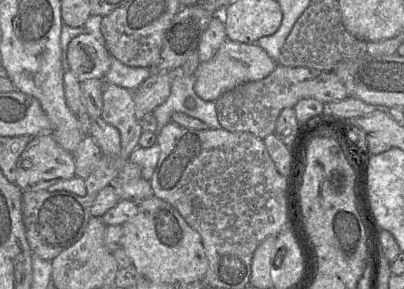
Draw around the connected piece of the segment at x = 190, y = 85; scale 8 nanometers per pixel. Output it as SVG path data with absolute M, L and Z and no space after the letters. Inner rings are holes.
M178 71L173 75L170 95L152 111L157 120L155 131L157 134L171 121L175 112L183 112L197 118L207 124L210 129L221 128L217 118L216 101L201 99L194 90L195 82L195 74L184 75Z

